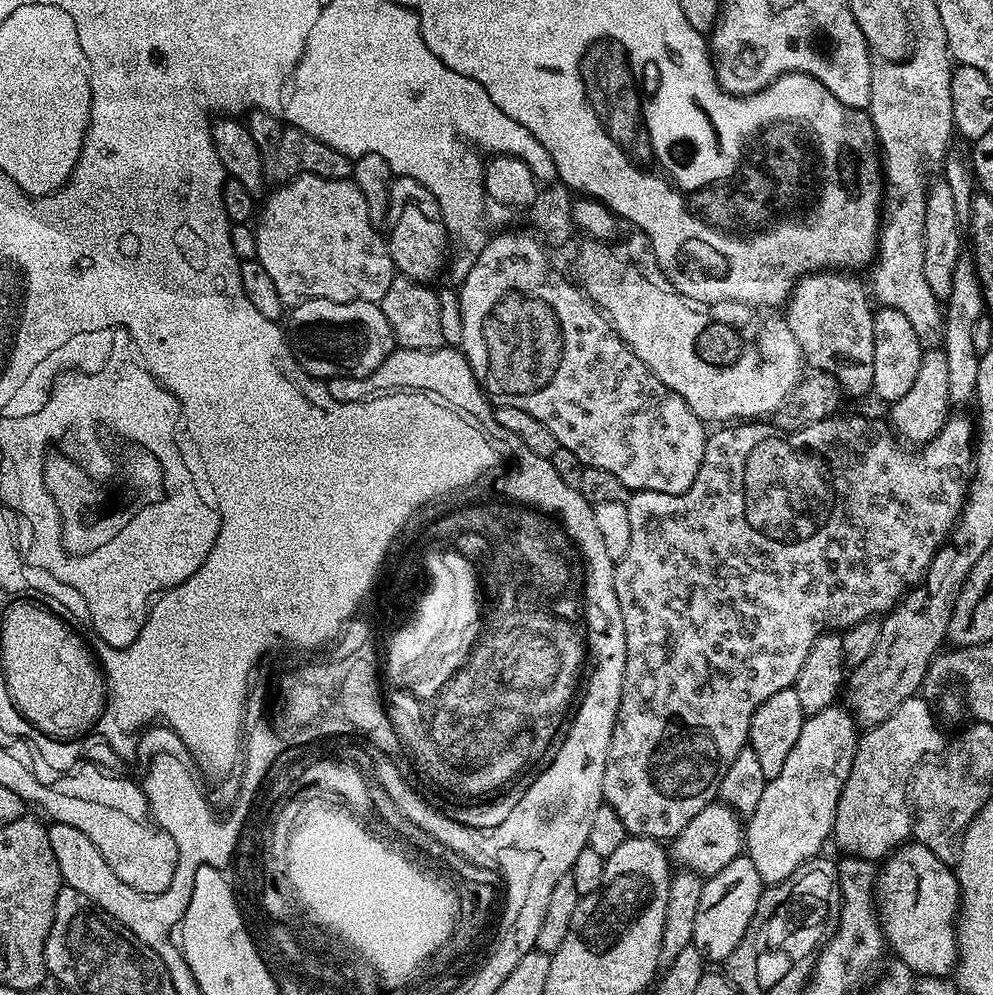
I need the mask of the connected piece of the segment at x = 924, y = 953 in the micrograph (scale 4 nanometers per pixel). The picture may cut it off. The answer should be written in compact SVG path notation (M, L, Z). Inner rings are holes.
M905 842L884 857L874 885L876 911L887 947L917 977L947 977L956 967L956 923L962 907L956 873L926 846Z

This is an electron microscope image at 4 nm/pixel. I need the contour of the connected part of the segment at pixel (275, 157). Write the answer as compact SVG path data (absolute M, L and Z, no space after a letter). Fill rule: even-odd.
M253 111L246 123L250 138L254 138L260 151L265 181L272 183L273 180L273 185L279 186L287 184L295 176L317 176L327 180L347 180L351 177L353 157L318 142L318 138L290 126L285 120L274 118L269 112Z

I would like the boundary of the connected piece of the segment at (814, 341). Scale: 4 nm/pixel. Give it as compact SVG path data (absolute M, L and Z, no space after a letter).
M840 270L809 272L792 287L792 295L786 301L782 318L787 322L790 334L794 334L794 342L798 342L809 369L825 372L834 378L841 393L864 396L872 392L874 382L874 304L865 285L863 288L852 276L855 275Z

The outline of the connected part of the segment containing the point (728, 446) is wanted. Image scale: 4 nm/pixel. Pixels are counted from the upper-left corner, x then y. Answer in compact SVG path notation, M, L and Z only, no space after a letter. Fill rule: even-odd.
M837 414L831 420L823 420L793 432L783 432L772 422L740 422L735 426L721 427L724 428L721 432L716 432L713 436L711 433L705 439L702 466L698 466L698 478L694 478L690 490L686 490L682 494L662 494L654 490L646 490L645 492L632 492L629 495L626 503L630 514L630 550L626 550L624 557L616 561L616 569L614 570L614 594L618 594L618 606L622 606L622 626L626 626L626 674L622 678L622 702L618 706L614 734L610 738L610 750L606 758L606 774L602 774L604 803L610 805L618 813L618 818L622 818L622 826L626 826L629 836L645 836L661 842L671 841L700 811L706 810L706 806L713 804L719 797L722 778L726 774L726 770L730 770L730 762L734 762L738 750L742 750L748 744L748 731L754 710L758 710L758 706L762 706L762 702L766 702L766 698L770 698L770 694L778 694L778 690L786 690L795 685L798 674L802 670L802 662L806 662L806 654L810 654L810 650L819 636L825 635L829 629L852 628L858 622L880 618L891 612L903 600L904 593L915 588L924 579L924 574L936 556L936 551L942 547L949 532L955 528L956 521L960 519L960 511L964 509L964 497L968 495L970 473L974 468L974 424L969 417L967 420L964 416L949 415L943 426L940 427L939 434L933 440L928 441L919 450L909 450L902 446L901 441L897 439L885 421L883 424L880 420L867 420L864 416L844 415Z

